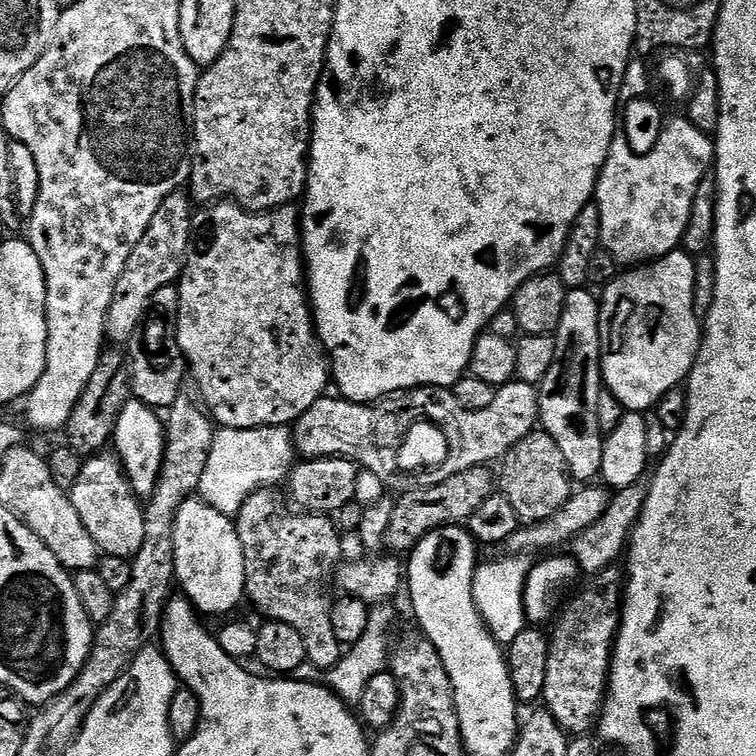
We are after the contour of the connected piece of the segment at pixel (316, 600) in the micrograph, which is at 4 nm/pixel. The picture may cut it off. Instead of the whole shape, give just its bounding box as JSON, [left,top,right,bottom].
[234,488,345,670]

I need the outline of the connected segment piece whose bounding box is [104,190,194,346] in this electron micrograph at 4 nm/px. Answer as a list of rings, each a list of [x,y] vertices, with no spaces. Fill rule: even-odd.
[[[187,191],[170,193],[162,206],[158,206],[154,218],[150,218],[150,226],[146,226],[146,234],[142,234],[138,246],[130,250],[130,258],[126,258],[126,270],[122,270],[122,278],[118,278],[114,286],[114,298],[106,314],[104,335],[113,345],[124,346],[122,344],[137,339],[145,323],[144,315],[153,307],[154,294],[163,287],[175,285],[184,273],[184,261],[188,259],[188,250],[194,235],[193,215],[194,201]]]

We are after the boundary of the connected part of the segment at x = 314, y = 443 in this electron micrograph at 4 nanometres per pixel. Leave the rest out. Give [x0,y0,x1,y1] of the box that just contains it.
[291,379,540,494]

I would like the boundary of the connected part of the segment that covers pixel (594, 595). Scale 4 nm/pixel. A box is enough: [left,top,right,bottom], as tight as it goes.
[542,566,626,734]

